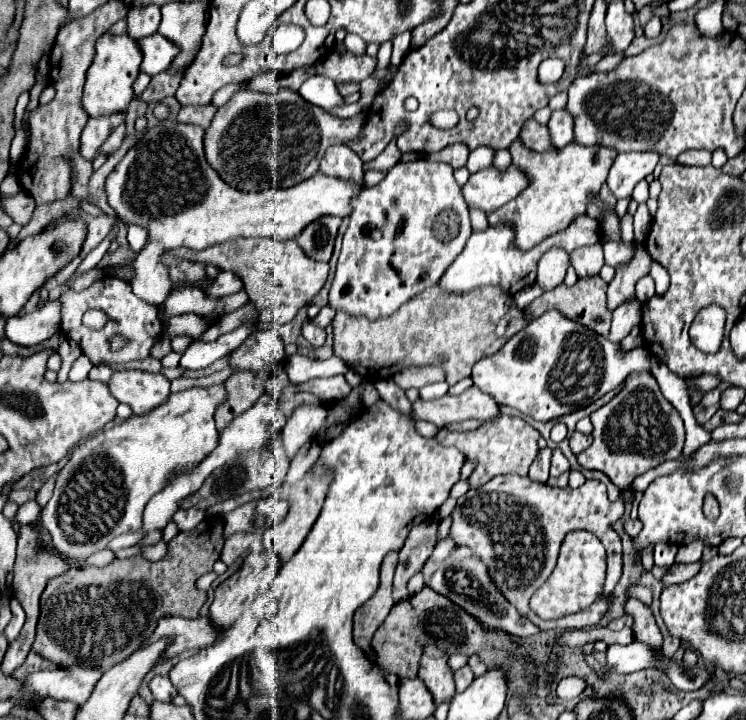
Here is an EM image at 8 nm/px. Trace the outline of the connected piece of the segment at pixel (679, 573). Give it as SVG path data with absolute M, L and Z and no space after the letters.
M696 562L696 564L672 564L668 568L668 572L662 576L662 584L664 586L670 586L670 584L686 582L692 576L696 576L696 572L700 570L700 566L702 566L700 562Z

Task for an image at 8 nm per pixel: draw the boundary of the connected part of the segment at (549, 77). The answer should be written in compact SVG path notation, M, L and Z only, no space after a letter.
M546 58L540 68L538 68L538 82L544 84L544 86L550 86L554 82L560 80L564 72L564 60L560 58Z

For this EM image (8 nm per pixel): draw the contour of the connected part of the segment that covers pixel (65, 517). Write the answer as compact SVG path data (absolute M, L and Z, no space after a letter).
M216 384L210 388L190 388L170 394L170 400L154 408L144 416L132 416L122 424L96 434L94 438L82 442L70 456L68 464L60 470L54 494L42 510L42 524L50 532L52 542L58 552L72 558L76 566L104 550L108 542L126 532L138 532L142 528L142 512L148 500L164 488L170 472L186 466L188 462L198 462L218 444L218 430L214 426L216 404L224 398L224 386Z

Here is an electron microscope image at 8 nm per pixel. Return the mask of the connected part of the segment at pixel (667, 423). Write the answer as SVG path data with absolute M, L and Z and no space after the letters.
M650 372L628 376L624 388L602 408L590 414L594 442L578 454L582 468L604 472L620 490L630 488L632 480L650 468L674 460L684 446L684 422L678 410L662 396L656 378Z

